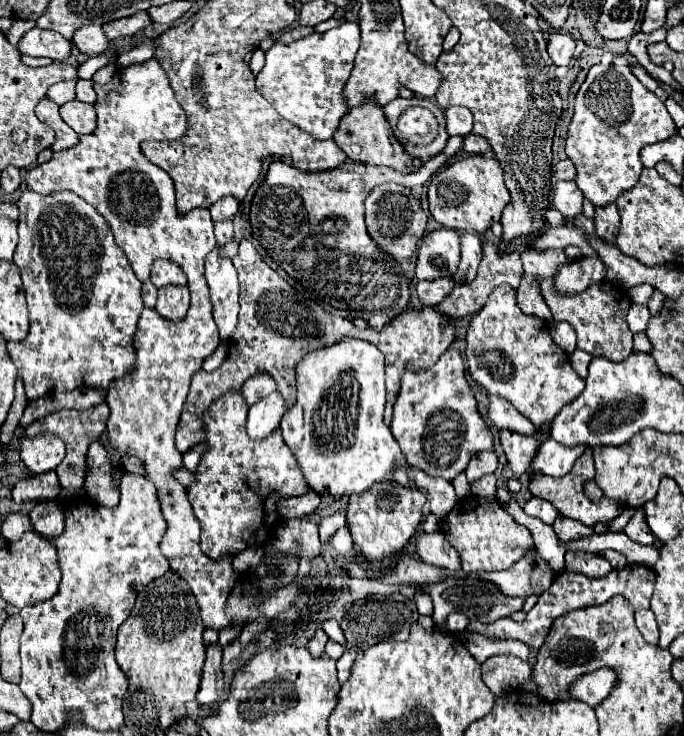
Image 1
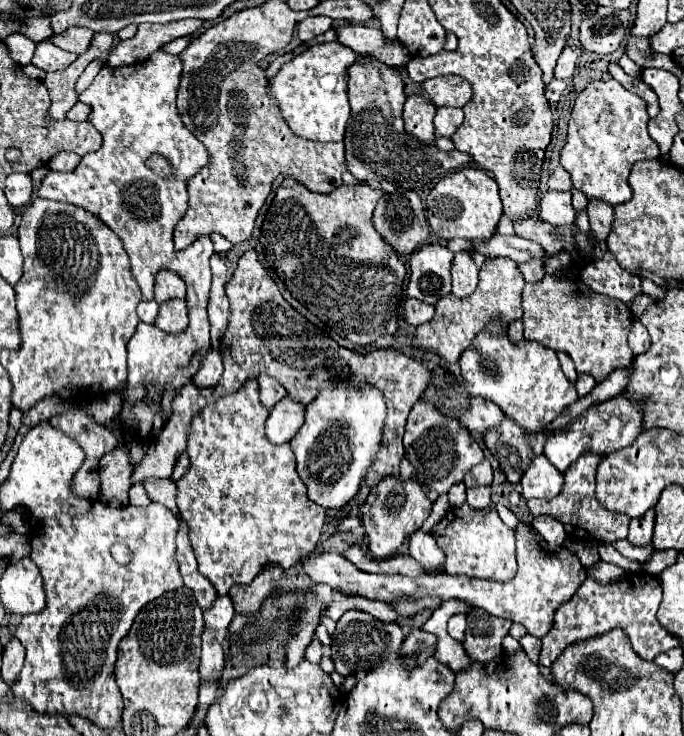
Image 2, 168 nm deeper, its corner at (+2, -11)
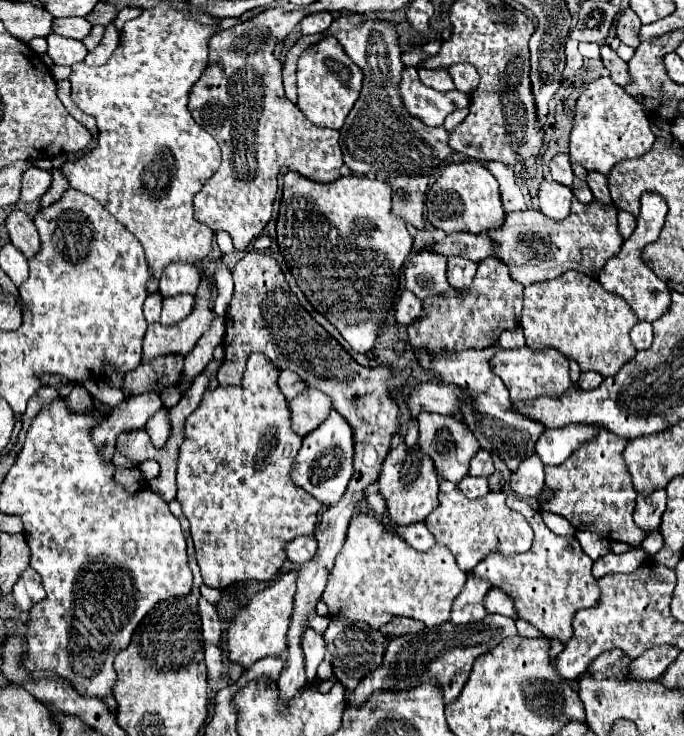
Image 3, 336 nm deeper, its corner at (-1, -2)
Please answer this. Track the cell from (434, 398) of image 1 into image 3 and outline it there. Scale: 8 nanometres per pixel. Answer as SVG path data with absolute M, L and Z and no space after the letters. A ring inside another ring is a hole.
M422 413L418 417L418 427L420 427L420 447L426 455L432 457L438 475L442 479L460 483L462 477L468 475L470 459L480 449L480 443L474 437L474 433L456 417L446 417L446 415L438 415L438 413Z

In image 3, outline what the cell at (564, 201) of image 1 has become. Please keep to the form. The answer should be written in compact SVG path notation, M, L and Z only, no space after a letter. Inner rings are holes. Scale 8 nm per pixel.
M542 181L538 189L540 211L552 219L566 219L570 213L572 189L556 181Z

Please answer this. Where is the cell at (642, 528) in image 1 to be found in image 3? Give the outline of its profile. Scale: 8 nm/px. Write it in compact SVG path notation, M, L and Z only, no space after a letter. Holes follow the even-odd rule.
M658 489L652 495L638 495L634 509L634 523L644 531L658 531L662 513L666 509L666 491Z

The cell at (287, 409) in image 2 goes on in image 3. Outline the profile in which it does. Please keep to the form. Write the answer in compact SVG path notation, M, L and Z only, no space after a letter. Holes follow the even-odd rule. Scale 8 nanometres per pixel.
M304 389L296 399L290 401L292 411L292 429L304 437L314 431L332 409L332 401L318 389Z

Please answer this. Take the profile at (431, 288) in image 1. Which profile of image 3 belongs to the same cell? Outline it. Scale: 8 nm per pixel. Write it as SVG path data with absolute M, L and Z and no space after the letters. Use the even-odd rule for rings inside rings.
M402 291L402 297L398 299L396 315L394 315L396 323L408 325L408 323L412 323L414 319L418 319L420 313L422 313L422 301L420 301L416 295L412 295L410 291Z

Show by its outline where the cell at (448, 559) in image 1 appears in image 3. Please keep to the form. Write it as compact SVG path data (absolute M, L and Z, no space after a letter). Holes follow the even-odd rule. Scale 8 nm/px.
M414 523L408 527L398 527L398 535L402 535L402 539L414 547L416 551L428 551L436 541L432 537L432 533L428 531L428 527L424 523Z

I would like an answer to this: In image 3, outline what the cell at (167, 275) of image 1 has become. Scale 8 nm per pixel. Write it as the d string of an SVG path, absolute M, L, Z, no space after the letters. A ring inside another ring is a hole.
M170 263L160 277L160 293L164 297L190 293L194 295L200 285L200 271L190 263Z

